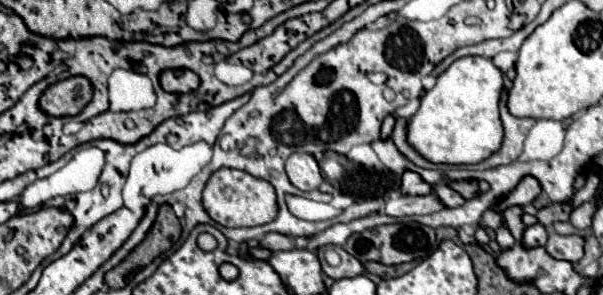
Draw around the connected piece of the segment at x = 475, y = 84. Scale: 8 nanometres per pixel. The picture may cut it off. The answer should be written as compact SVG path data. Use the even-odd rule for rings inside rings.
M465 56L455 60L437 84L423 94L417 114L409 120L409 144L435 164L479 164L501 148L503 124L499 120L499 100L503 72L493 60Z

